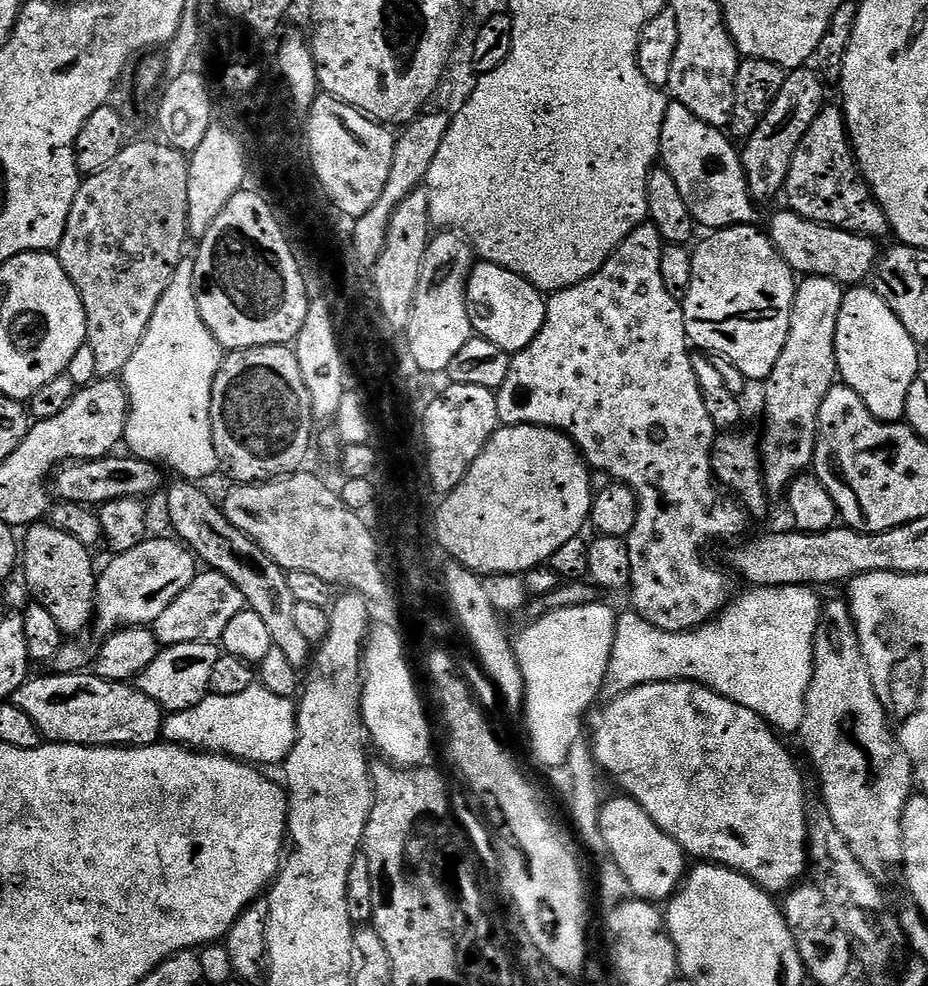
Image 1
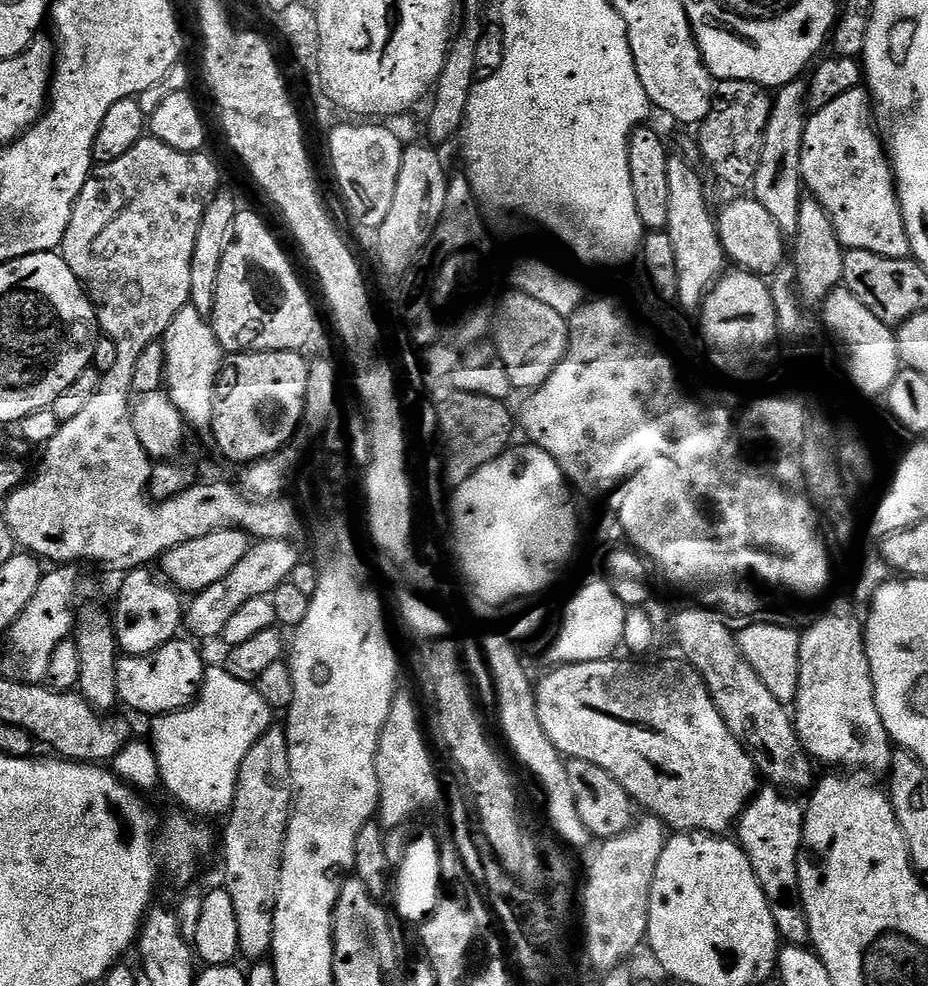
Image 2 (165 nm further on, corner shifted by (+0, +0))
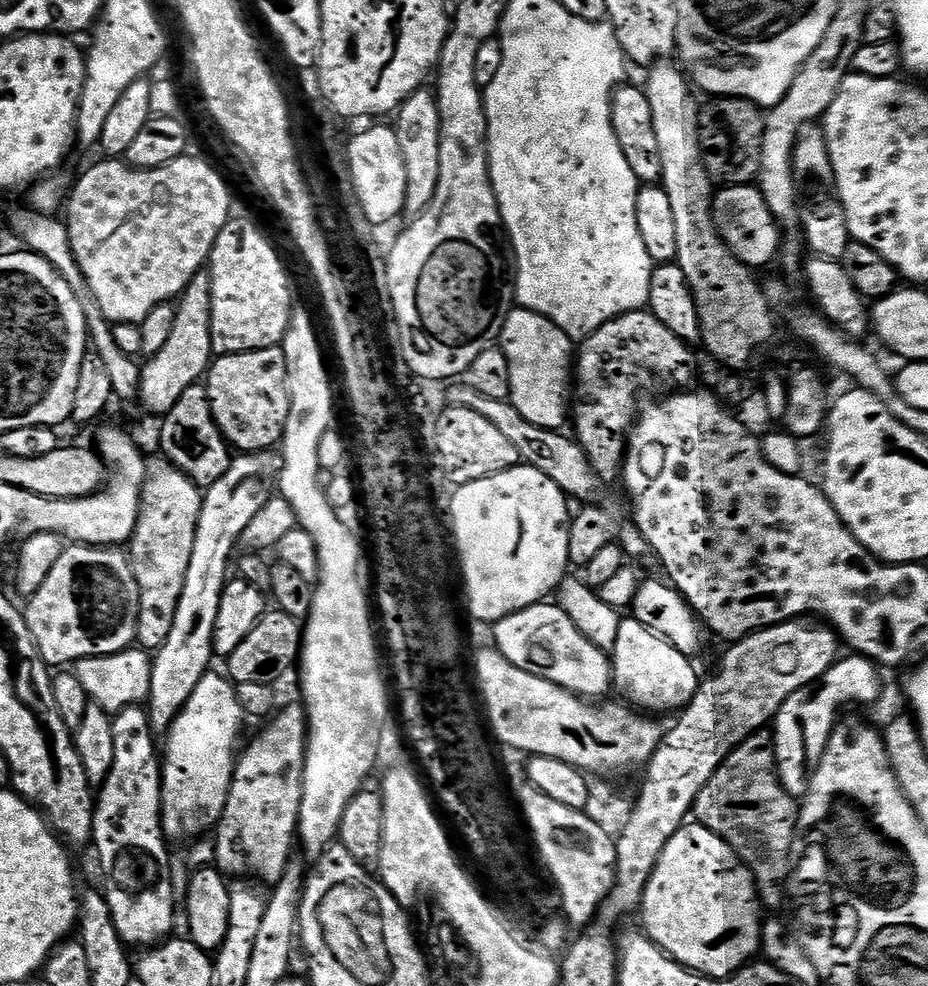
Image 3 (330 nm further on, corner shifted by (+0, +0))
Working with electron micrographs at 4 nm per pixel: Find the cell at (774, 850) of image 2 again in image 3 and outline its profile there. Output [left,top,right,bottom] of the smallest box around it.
[694,730,798,909]

